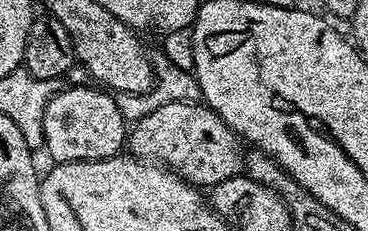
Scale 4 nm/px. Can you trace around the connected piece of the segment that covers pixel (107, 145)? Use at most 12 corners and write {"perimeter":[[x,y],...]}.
{"perimeter":[[59,89],[42,141],[55,163],[114,158],[128,122],[115,95]]}

